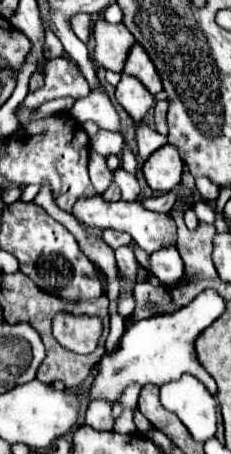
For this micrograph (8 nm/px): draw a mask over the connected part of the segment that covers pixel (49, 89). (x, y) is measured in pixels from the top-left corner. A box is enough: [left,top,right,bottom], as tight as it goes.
[24,57,90,109]

